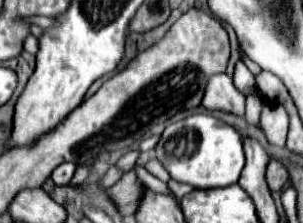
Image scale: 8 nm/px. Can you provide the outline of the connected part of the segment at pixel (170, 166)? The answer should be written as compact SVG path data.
M196 113L168 125L156 145L156 159L164 165L174 181L192 185L194 189L234 185L244 167L240 135L230 125L206 113Z

